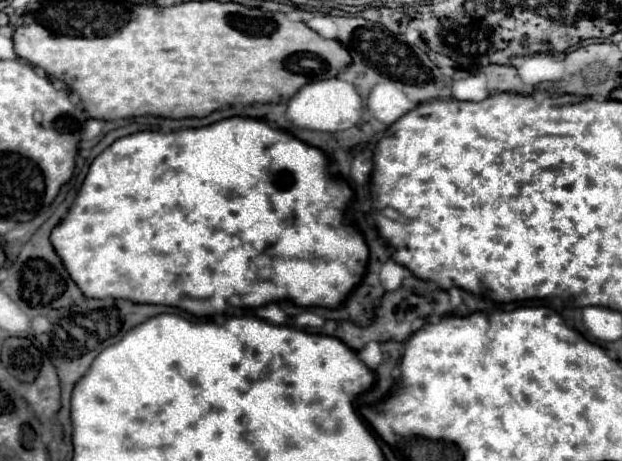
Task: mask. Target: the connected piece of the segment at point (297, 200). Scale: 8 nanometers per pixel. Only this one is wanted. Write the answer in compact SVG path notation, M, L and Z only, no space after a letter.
M226 118L214 122L204 128L186 128L168 134L160 132L136 132L116 140L108 146L92 164L86 174L86 180L78 192L74 206L68 212L68 218L62 220L52 230L52 246L62 258L64 266L68 264L70 278L80 286L80 290L88 298L124 298L136 304L164 304L186 310L194 316L214 316L226 312L230 306L234 308L260 308L272 302L290 300L296 306L304 308L338 308L346 302L348 294L362 282L368 266L368 246L364 234L356 230L352 224L344 222L344 212L354 200L354 192L350 190L348 182L330 176L328 172L328 158L324 152L284 130L272 128L270 124L256 120L256 118Z

